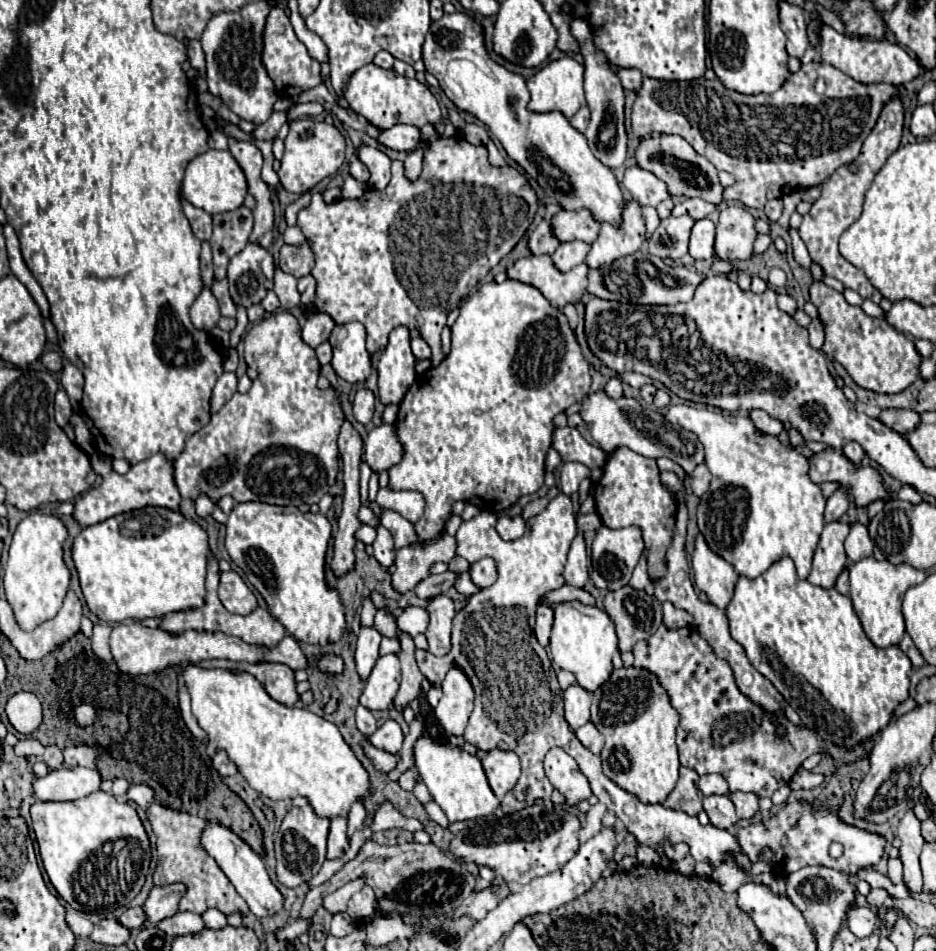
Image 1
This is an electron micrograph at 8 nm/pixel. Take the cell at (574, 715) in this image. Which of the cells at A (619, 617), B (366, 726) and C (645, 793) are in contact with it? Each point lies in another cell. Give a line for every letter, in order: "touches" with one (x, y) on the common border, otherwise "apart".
A: apart
B: apart
C: touches (590, 706)

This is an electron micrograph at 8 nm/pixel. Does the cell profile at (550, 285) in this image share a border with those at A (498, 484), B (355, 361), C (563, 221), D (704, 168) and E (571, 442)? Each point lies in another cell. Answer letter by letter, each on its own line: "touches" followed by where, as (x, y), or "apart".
A: touches (538, 289)
B: apart
C: apart
D: apart
E: apart

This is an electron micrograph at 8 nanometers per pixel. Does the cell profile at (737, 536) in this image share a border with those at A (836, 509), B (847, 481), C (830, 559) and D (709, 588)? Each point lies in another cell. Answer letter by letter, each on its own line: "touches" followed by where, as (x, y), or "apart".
A: touches (824, 510)
B: touches (809, 474)
C: touches (814, 550)
D: touches (719, 554)

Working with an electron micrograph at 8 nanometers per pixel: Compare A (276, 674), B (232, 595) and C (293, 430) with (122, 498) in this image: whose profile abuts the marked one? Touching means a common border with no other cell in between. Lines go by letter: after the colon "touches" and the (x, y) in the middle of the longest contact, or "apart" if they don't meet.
A: apart
B: apart
C: touches (175, 481)

